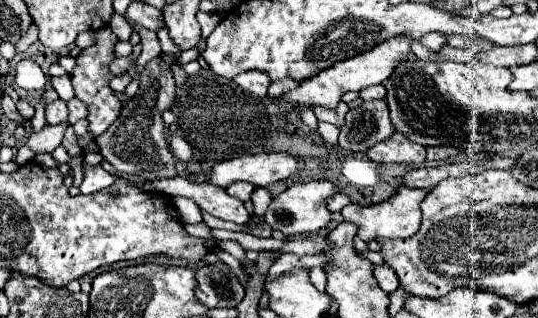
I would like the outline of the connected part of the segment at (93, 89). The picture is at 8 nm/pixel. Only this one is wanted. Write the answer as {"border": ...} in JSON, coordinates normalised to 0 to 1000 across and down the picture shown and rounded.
{"border":[[[191,82],[191,94],[177,94],[177,138],[147,164],[147,176],[139,182],[143,201],[132,226],[132,264],[136,264],[136,283],[139,283],[139,308],[158,321],[158,333],[162,333],[165,421],[173,434],[188,428],[217,377],[217,365],[225,352],[225,314],[203,277],[203,258],[210,252],[210,226],[203,220],[203,201],[214,189],[210,151],[214,151],[217,132],[221,126],[203,82]]]}

